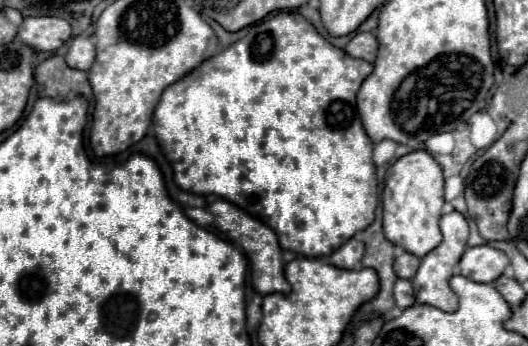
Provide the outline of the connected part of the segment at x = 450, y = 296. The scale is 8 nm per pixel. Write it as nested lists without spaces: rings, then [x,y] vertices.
[[[451,211],[451,213],[441,217],[439,227],[441,227],[441,233],[443,233],[443,241],[441,241],[441,245],[437,249],[433,249],[431,253],[427,253],[421,259],[417,275],[411,279],[411,283],[413,283],[413,289],[415,289],[415,299],[419,303],[427,303],[427,305],[439,307],[443,311],[455,311],[457,309],[457,297],[455,297],[455,293],[449,287],[449,279],[451,279],[451,275],[453,275],[463,251],[467,249],[469,225],[467,225],[467,219],[461,213]]]

